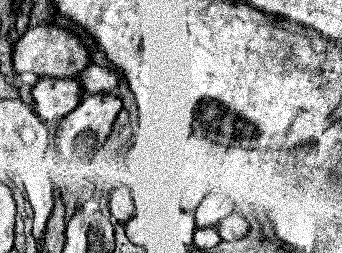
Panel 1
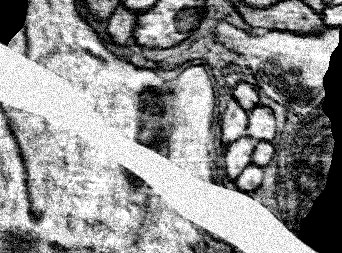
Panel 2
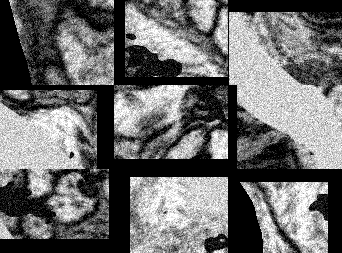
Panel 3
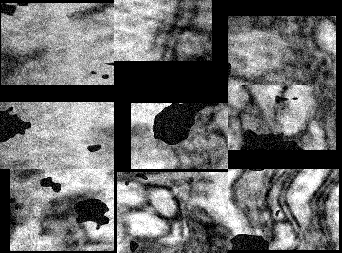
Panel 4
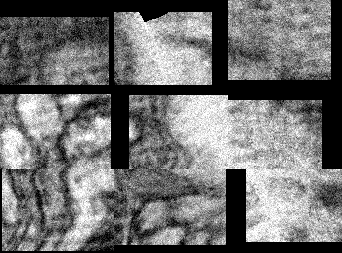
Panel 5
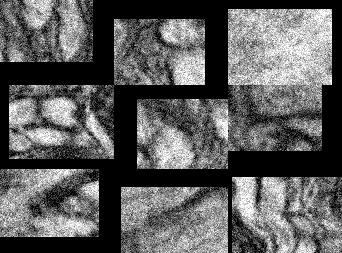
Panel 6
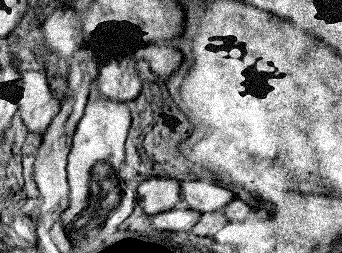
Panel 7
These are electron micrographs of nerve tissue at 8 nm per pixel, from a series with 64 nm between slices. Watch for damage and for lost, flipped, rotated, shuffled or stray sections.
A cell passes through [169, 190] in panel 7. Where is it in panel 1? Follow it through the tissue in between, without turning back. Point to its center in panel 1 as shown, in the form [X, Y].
[119, 203]

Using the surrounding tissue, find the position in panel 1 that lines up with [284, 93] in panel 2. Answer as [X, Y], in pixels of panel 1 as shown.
[107, 248]

